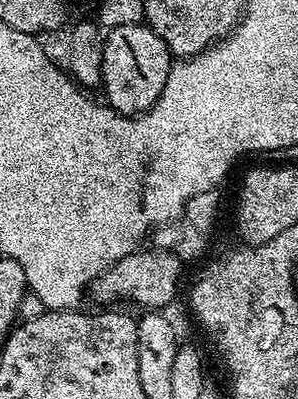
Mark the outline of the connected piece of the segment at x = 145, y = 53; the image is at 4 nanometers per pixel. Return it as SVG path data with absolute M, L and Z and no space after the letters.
M133 23L109 28L102 45L100 87L106 90L105 102L120 115L141 115L160 97L171 66L172 56L168 45L149 25Z

